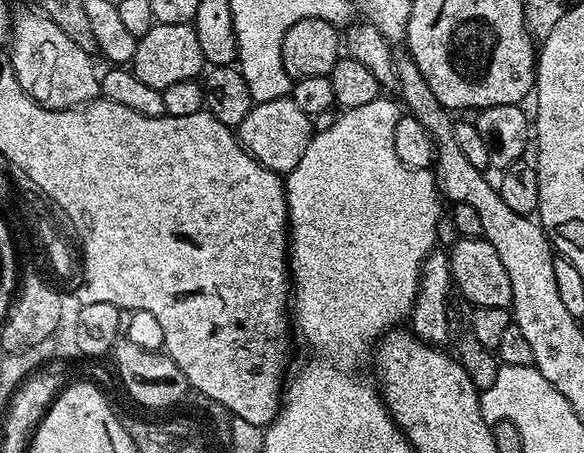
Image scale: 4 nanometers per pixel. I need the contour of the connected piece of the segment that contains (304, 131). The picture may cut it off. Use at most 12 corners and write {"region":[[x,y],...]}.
{"region":[[283,96],[253,103],[240,145],[271,172],[302,162],[313,117]]}

